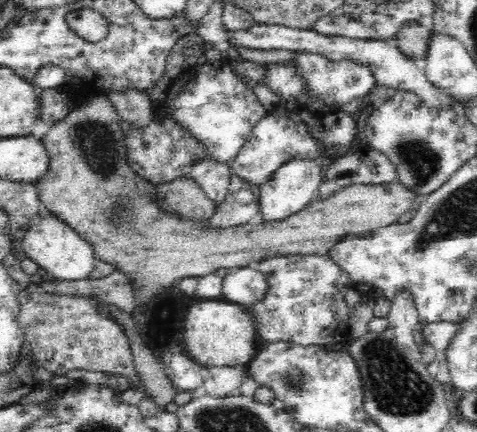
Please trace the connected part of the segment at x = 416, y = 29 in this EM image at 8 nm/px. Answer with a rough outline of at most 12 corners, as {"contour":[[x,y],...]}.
{"contour":[[405,21],[395,37],[401,51],[427,55],[433,26]]}

